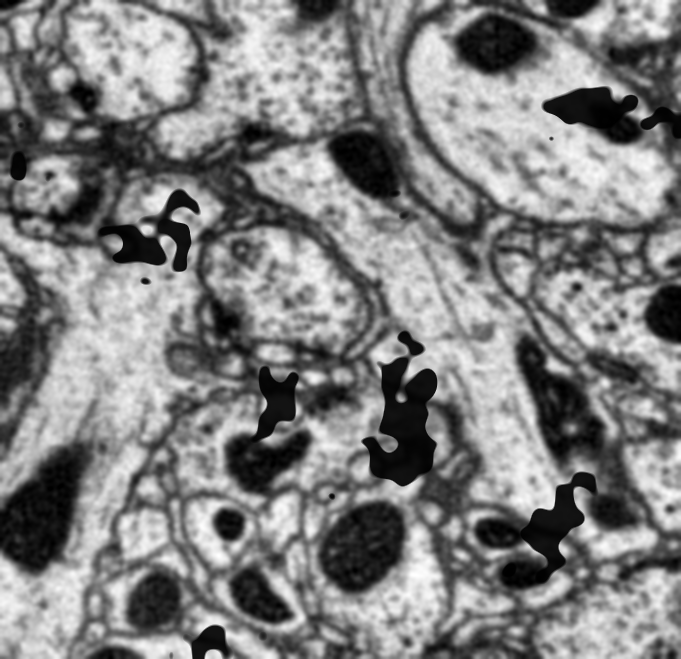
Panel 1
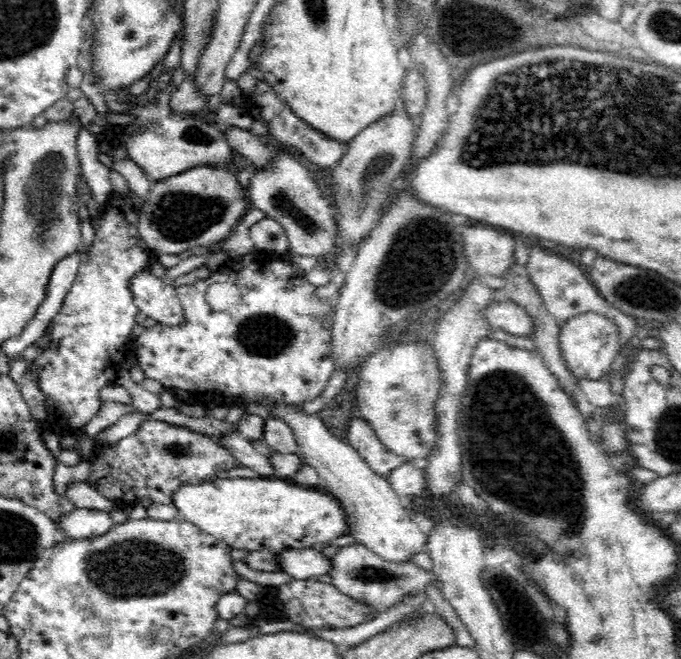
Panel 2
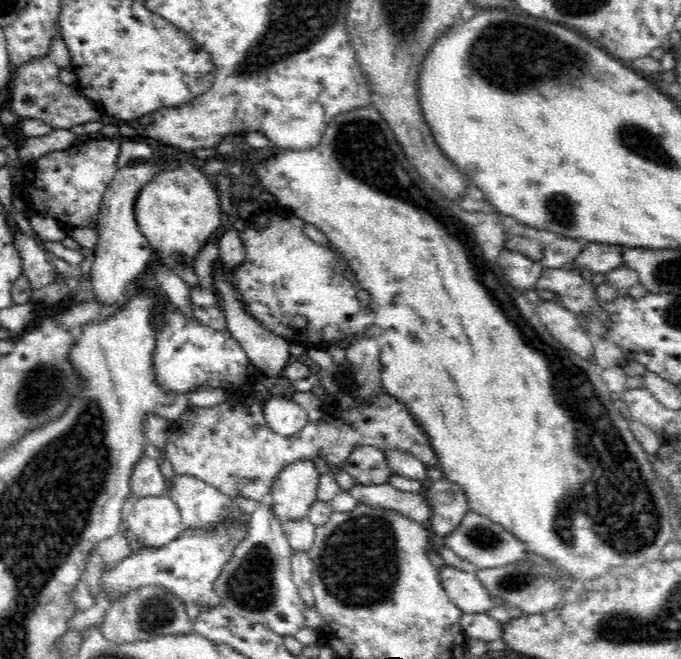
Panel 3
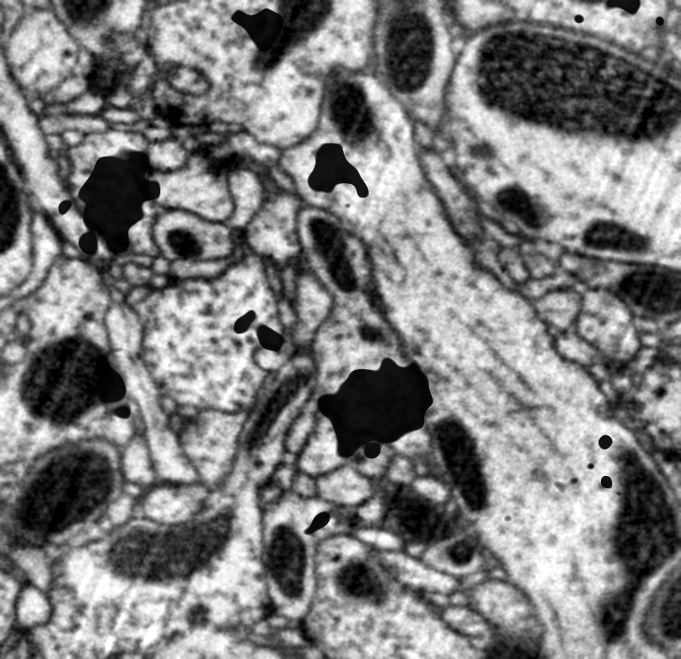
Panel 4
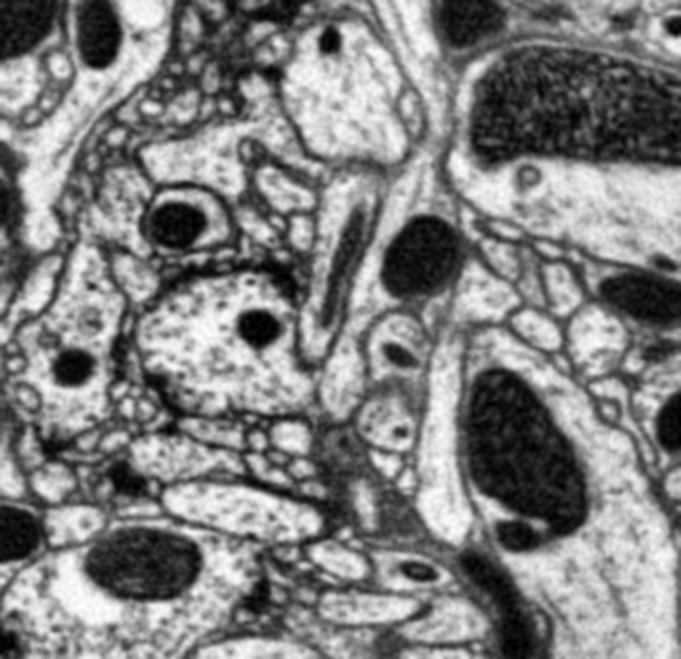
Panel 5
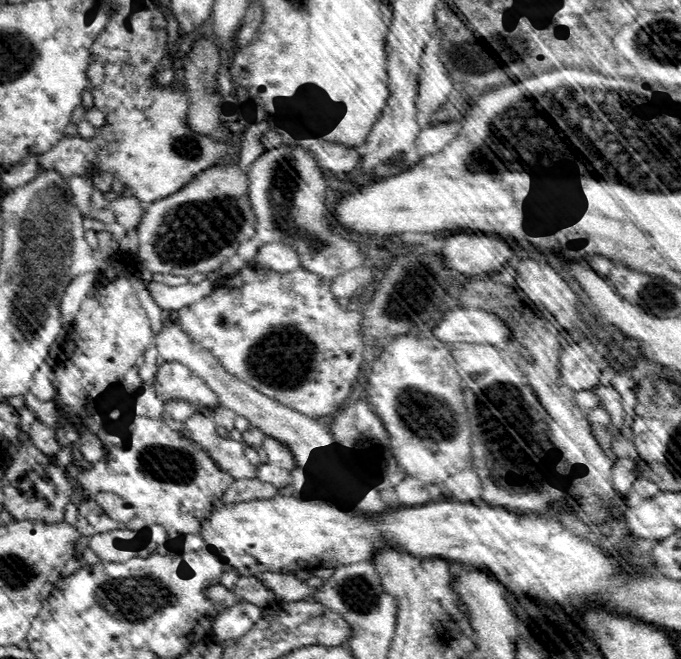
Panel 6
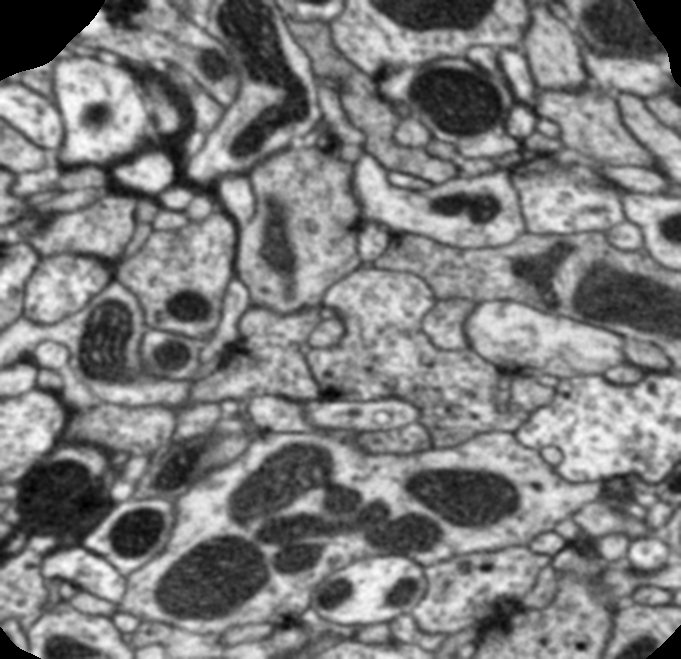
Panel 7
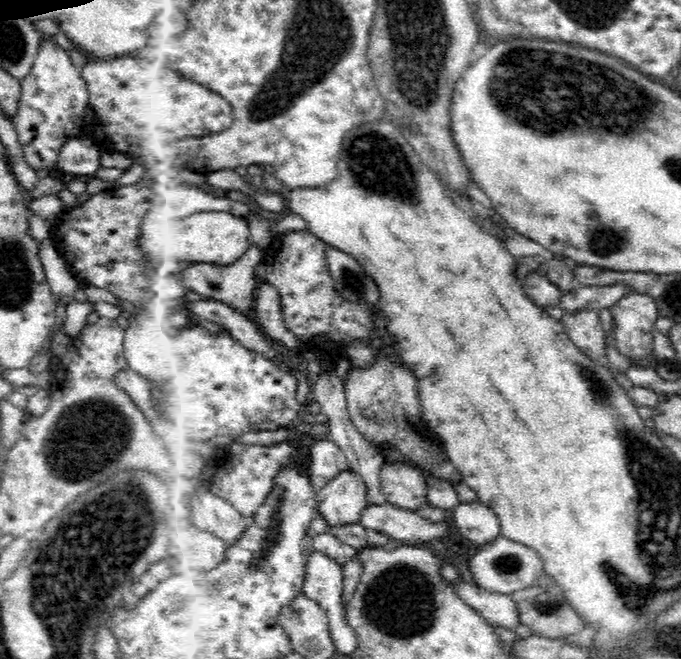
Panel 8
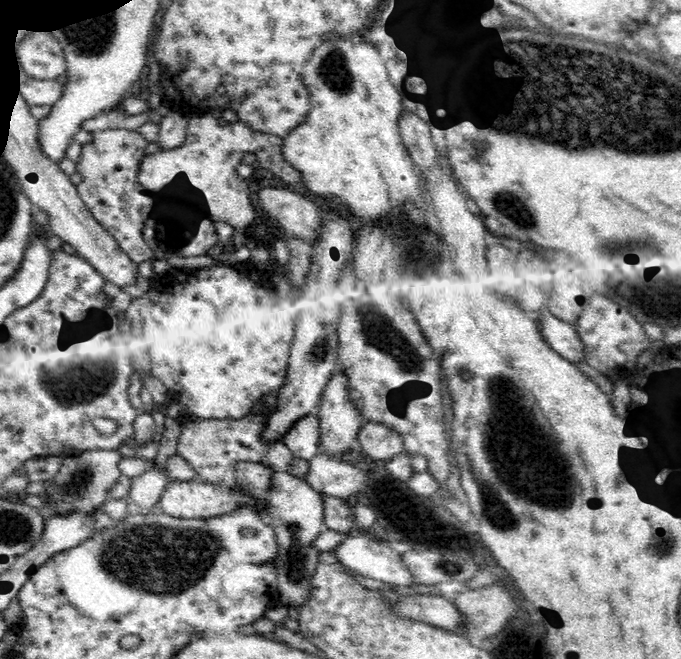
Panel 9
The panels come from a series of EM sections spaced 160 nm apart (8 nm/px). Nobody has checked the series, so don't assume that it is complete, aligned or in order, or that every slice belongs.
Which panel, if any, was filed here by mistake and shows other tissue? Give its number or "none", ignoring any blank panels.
7

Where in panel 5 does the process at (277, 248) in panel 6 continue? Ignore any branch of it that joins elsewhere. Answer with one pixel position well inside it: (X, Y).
(211, 157)

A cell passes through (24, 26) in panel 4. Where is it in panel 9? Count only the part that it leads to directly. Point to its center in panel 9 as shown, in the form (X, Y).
(40, 57)

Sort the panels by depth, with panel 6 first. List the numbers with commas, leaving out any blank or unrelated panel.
6, 2, 5, 9, 4, 8, 3, 1

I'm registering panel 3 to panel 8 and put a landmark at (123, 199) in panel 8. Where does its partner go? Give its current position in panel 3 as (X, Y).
(103, 147)

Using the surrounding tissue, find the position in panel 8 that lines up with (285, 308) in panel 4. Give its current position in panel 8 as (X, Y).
(312, 341)

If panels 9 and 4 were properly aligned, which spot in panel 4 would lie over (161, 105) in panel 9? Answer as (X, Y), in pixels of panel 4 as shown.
(167, 104)

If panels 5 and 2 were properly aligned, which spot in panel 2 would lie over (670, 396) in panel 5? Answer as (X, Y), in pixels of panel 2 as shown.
(670, 396)

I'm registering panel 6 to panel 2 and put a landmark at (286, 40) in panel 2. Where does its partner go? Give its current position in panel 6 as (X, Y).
(282, 60)

